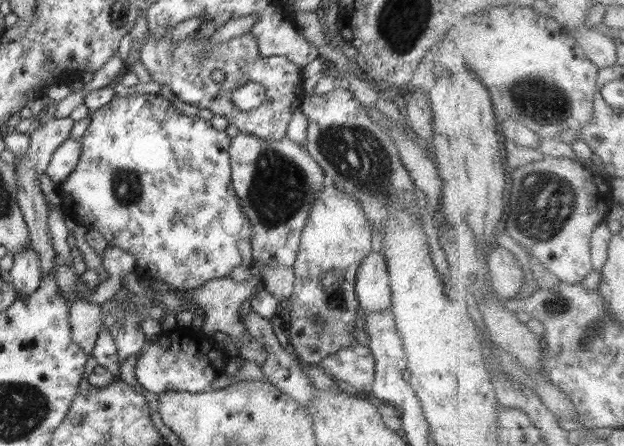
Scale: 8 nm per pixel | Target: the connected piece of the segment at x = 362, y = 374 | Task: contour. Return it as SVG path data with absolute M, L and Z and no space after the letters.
M362 343L342 348L338 353L324 357L324 372L350 390L362 390L375 382L375 360L371 349Z

